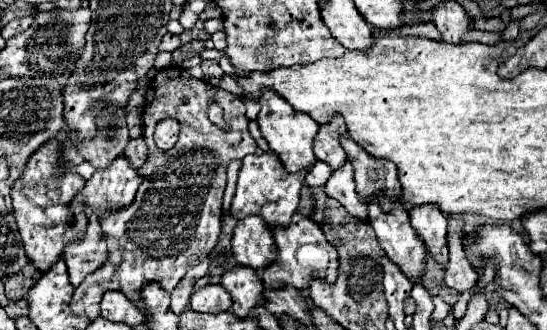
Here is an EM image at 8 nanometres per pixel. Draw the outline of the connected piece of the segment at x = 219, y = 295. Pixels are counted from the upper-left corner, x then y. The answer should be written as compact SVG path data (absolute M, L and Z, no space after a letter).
M207 284L191 296L191 308L195 312L227 312L231 308L231 296L221 284Z

